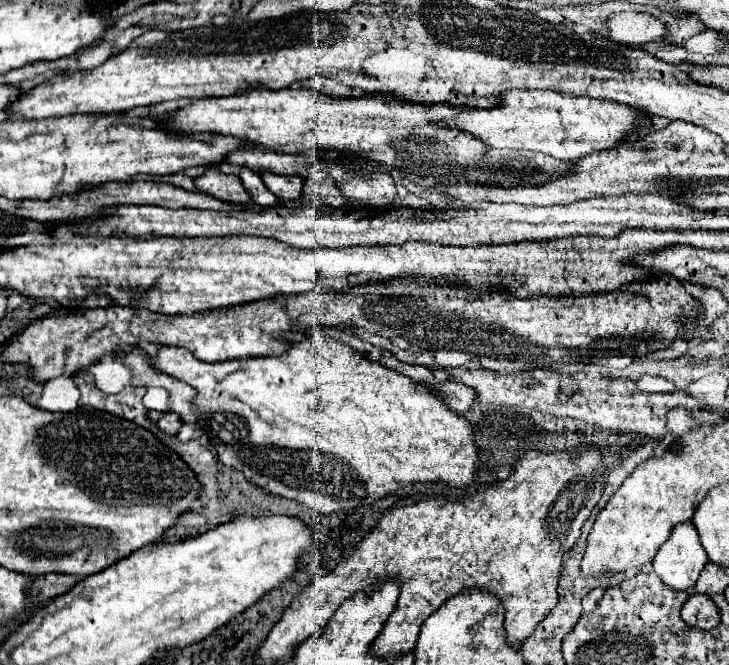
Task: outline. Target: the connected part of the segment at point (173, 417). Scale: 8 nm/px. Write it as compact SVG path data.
M147 411L147 417L151 419L151 421L155 421L157 423L157 427L163 431L163 433L167 433L167 435L175 435L177 431L179 431L179 427L183 425L181 423L181 419L179 419L179 415L177 413L159 413L159 411Z

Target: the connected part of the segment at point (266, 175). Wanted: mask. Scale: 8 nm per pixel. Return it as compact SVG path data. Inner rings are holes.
M263 171L263 181L273 195L281 201L295 201L303 193L303 177L299 175L277 175L271 171Z

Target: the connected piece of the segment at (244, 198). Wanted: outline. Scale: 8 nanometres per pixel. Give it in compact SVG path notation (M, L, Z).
M207 169L193 181L201 193L209 193L221 201L241 201L241 203L251 201L249 193L245 191L237 175L225 175L219 169Z

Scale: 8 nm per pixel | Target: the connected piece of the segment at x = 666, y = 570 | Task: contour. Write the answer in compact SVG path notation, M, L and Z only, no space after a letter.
M683 521L673 529L669 541L661 545L653 559L653 569L665 585L677 591L691 589L703 567L707 565L707 553L699 541L697 529L691 521Z

